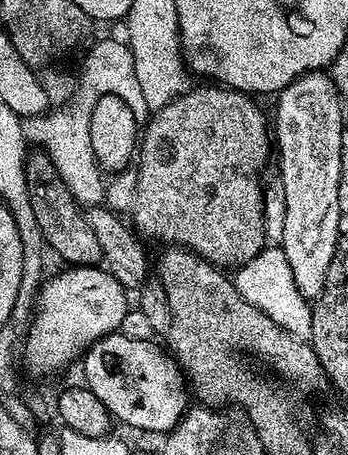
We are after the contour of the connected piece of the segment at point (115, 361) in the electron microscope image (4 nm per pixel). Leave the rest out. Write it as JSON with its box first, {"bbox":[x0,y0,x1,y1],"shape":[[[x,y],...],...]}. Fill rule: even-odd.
{"bbox":[81,333,188,431],"shape":[[[121,333],[105,335],[81,356],[82,371],[86,374],[85,386],[90,388],[115,420],[127,423],[138,431],[174,430],[188,410],[188,380],[177,359],[169,350],[157,347],[157,342],[141,343]]]}

